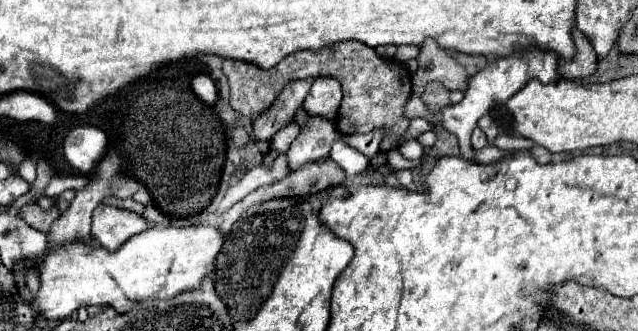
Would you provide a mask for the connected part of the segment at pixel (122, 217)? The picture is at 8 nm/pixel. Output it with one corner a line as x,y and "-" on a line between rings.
97,205
91,233
109,251
117,251
133,235
147,231
149,225
143,215
119,207

